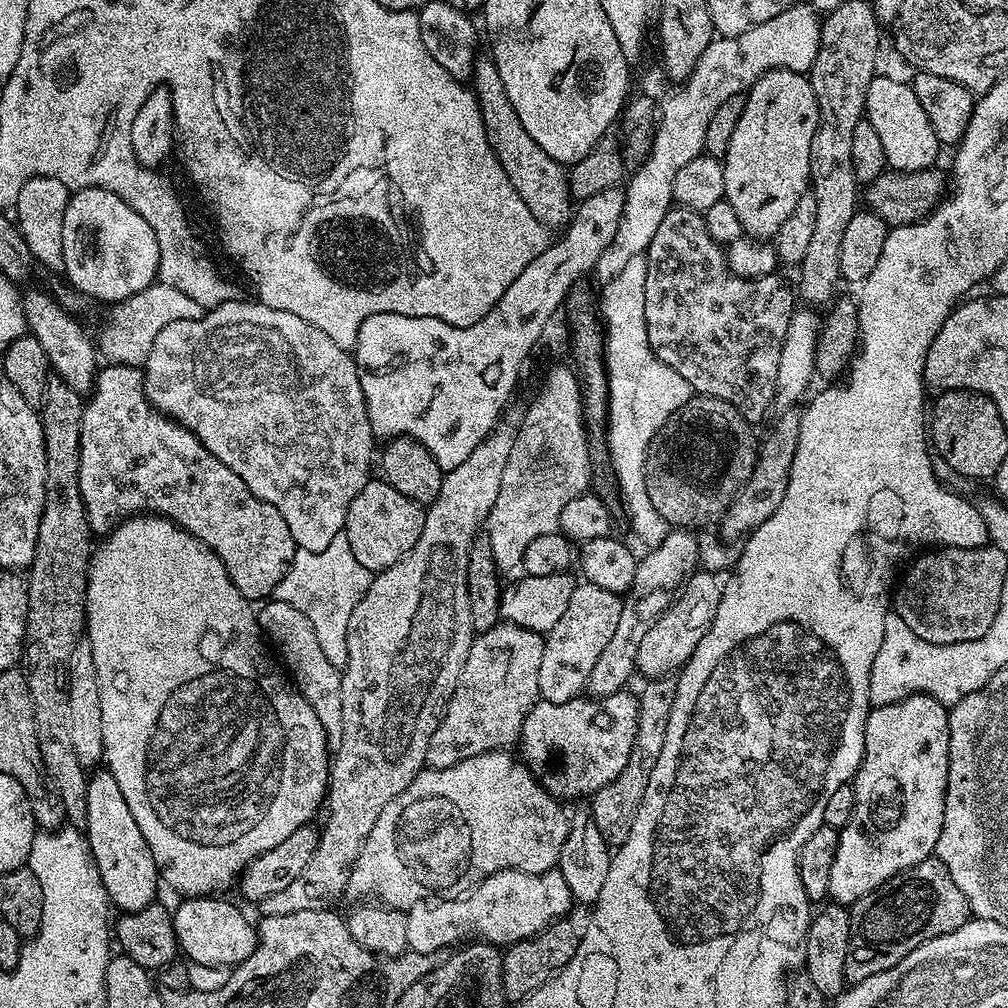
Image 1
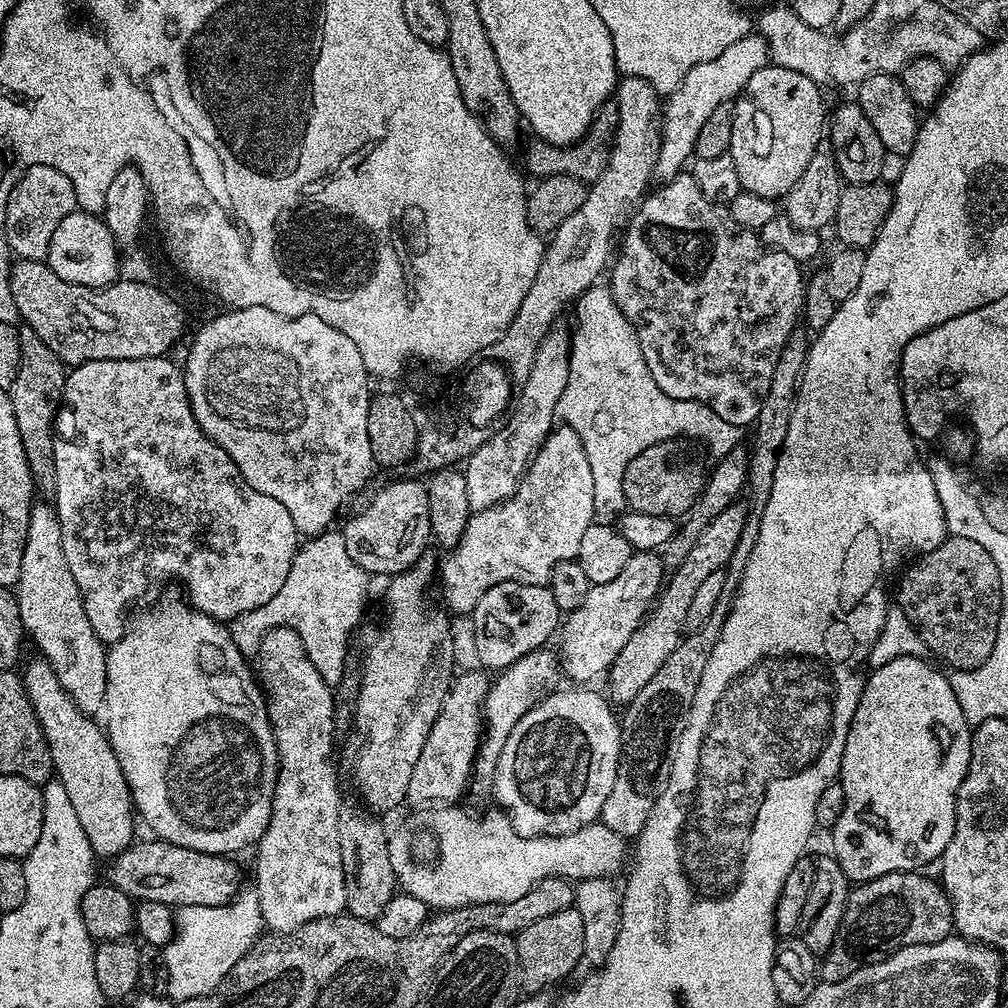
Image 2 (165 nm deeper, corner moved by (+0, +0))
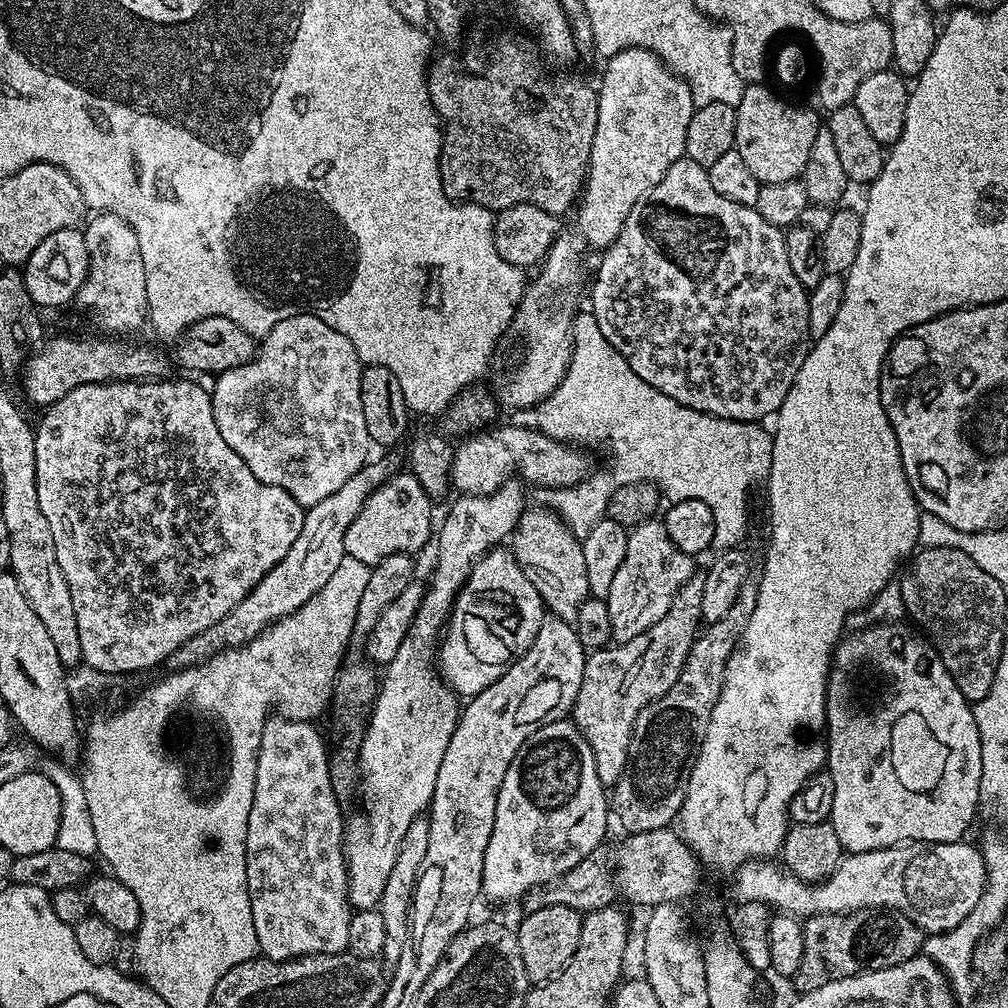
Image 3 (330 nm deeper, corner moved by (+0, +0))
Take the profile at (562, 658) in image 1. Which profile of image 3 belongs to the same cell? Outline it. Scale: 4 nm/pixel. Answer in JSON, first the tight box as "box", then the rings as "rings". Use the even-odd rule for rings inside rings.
{"box":[607,519,693,641],"rings":[[[659,519],[646,520],[631,529],[626,558],[622,558],[618,574],[614,574],[614,583],[610,585],[607,599],[613,641],[638,638],[638,634],[654,626],[654,622],[658,622],[658,618],[670,610],[670,602],[674,602],[681,586],[693,576],[692,564],[693,557],[678,550]]]}

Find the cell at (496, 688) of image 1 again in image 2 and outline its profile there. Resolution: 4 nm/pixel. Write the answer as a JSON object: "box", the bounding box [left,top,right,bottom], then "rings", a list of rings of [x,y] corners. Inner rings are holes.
{"box":[407,671,490,806],"rings":[[[487,671],[464,672],[449,683],[448,692],[444,695],[444,705],[433,722],[430,734],[422,746],[422,754],[418,754],[418,762],[414,762],[414,774],[410,774],[407,803],[420,804],[416,806],[448,806],[464,792],[468,779],[471,781],[476,766],[476,751],[480,749],[482,735],[482,709],[484,699],[490,687],[490,676]]]}

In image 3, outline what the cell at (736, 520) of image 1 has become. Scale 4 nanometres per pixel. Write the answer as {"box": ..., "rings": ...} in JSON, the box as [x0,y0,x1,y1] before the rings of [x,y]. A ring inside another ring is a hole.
{"box":[570,574,704,786],"rings":[[[693,574],[678,590],[674,602],[670,602],[670,610],[654,622],[638,638],[621,641],[619,644],[609,645],[607,648],[595,649],[587,653],[584,662],[584,677],[582,686],[578,686],[578,698],[572,707],[570,719],[578,726],[578,730],[590,742],[590,750],[594,750],[594,766],[598,766],[598,778],[605,786],[611,786],[622,778],[622,770],[626,770],[628,761],[628,747],[634,730],[634,722],[638,714],[642,714],[644,707],[666,694],[674,682],[678,682],[678,674],[682,674],[682,666],[692,649],[692,643],[702,631],[704,619],[702,608],[702,590],[704,577]]]}

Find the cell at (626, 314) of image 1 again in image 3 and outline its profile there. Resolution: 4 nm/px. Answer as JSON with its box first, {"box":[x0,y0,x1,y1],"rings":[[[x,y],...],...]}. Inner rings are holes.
{"box":[534,311,773,549],"rings":[[[577,311],[576,320],[572,324],[572,357],[568,373],[558,387],[536,405],[534,415],[535,427],[550,438],[573,446],[587,446],[589,449],[608,448],[609,454],[612,455],[608,468],[602,469],[601,472],[593,471],[573,488],[543,489],[543,503],[559,514],[560,519],[581,542],[586,538],[586,534],[590,534],[590,530],[594,530],[594,526],[598,526],[600,520],[607,517],[614,490],[639,480],[647,480],[656,485],[665,501],[706,502],[706,506],[710,506],[714,514],[717,549],[735,549],[744,544],[744,535],[748,532],[748,491],[751,490],[752,484],[768,479],[773,433],[769,429],[767,432],[763,428],[765,425],[760,422],[723,420],[687,408],[674,402],[674,398],[666,398],[666,394],[654,390],[650,382],[642,382],[642,378],[638,378],[638,374],[630,370],[630,362],[626,362],[626,358],[622,358],[622,354],[618,354],[618,350],[614,350],[610,342],[606,342],[591,311]]]}

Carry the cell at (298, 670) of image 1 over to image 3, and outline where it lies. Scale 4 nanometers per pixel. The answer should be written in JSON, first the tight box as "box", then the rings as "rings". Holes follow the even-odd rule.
{"box":[246,715,354,960],"rings":[[[273,715],[264,723],[262,730],[262,746],[258,746],[258,770],[254,778],[254,806],[250,806],[250,822],[246,834],[246,882],[250,894],[250,910],[254,914],[254,934],[258,934],[260,952],[269,960],[296,960],[299,956],[314,954],[334,954],[343,952],[348,947],[350,938],[350,922],[354,912],[348,902],[348,863],[344,857],[344,833],[346,819],[340,813],[341,801],[334,794],[334,786],[330,782],[328,762],[330,750],[324,746],[320,732],[315,723],[308,720],[290,720],[287,716]]]}

